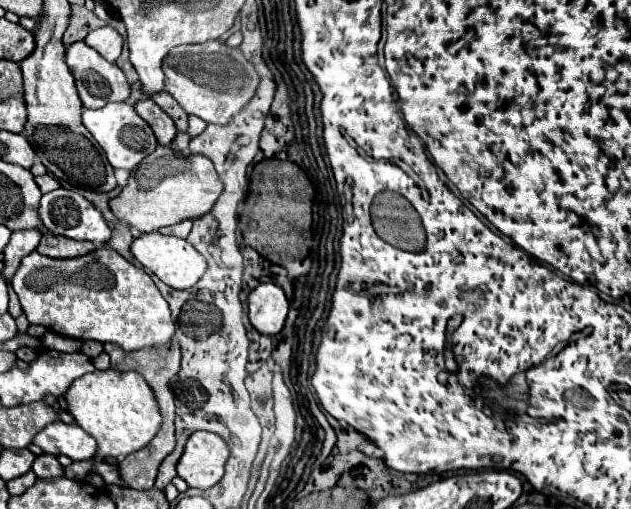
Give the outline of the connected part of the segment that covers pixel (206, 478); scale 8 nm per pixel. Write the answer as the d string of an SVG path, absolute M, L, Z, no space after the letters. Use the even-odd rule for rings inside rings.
M196 431L188 437L176 471L188 487L208 489L222 479L226 459L228 447L216 433Z

